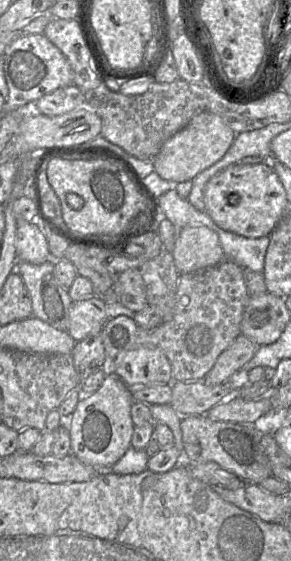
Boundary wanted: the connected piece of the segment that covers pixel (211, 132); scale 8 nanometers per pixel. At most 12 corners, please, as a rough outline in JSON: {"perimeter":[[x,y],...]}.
{"perimeter":[[202,112],[162,145],[154,171],[192,180],[225,155],[236,135]]}

